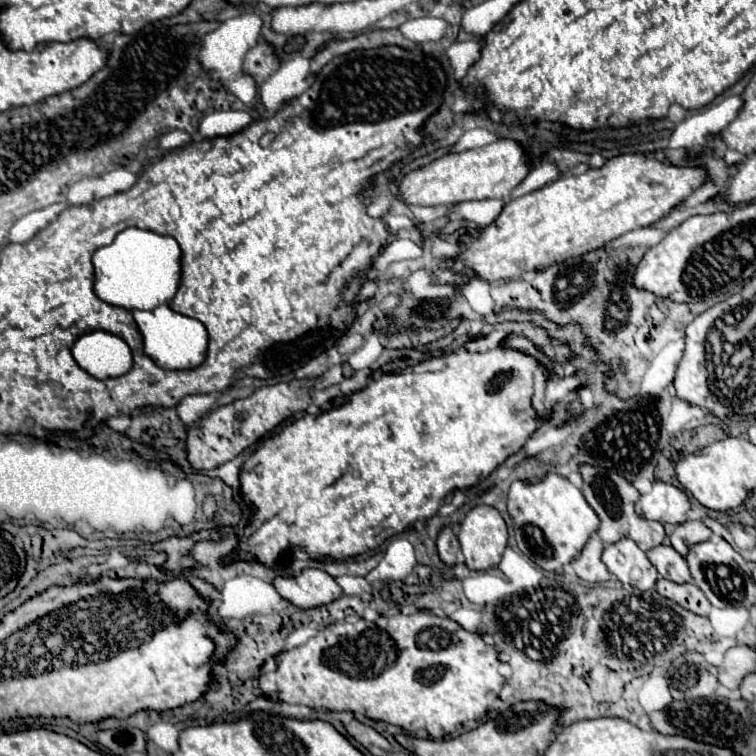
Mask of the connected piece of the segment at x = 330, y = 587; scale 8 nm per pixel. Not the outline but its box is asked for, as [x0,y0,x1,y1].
[273,568,343,610]

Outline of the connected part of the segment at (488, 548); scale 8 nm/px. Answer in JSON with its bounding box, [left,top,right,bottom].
[459,506,507,570]

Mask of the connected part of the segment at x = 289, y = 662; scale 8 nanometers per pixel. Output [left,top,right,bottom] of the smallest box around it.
[261,610,505,738]

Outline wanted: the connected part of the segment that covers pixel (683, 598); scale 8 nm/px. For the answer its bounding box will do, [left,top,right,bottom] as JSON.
[655,578,711,616]

